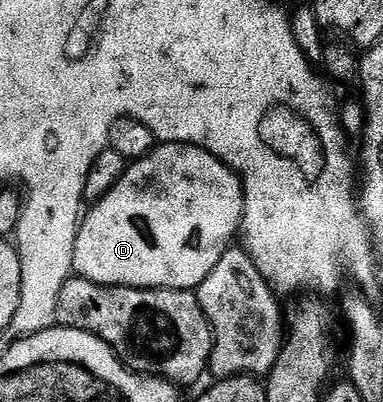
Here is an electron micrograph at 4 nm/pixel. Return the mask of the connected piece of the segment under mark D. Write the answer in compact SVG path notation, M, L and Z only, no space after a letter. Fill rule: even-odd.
M172 143L158 144L146 157L132 162L126 168L125 174L107 191L107 195L92 206L93 209L84 214L77 230L75 239L75 251L73 252L73 273L78 277L94 281L97 285L126 285L128 289L187 289L196 290L198 285L211 275L215 263L234 244L233 236L238 236L241 227L241 216L245 213L245 190L243 182L233 170L221 162L217 157L212 157L207 151L203 151L194 145L174 145Z

